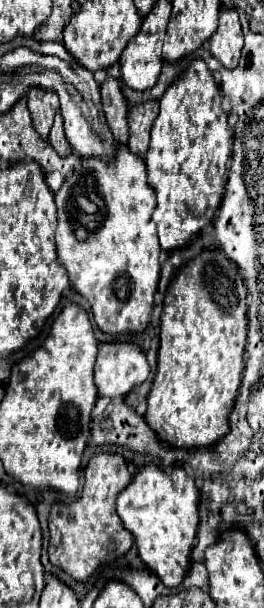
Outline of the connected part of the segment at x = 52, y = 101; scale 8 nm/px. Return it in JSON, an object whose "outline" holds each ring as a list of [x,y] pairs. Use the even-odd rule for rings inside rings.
{"outline":[[[31,88],[27,94],[27,106],[33,118],[33,126],[43,140],[49,138],[49,130],[53,126],[55,112],[59,108],[59,100],[55,92],[43,92],[41,88]]]}

